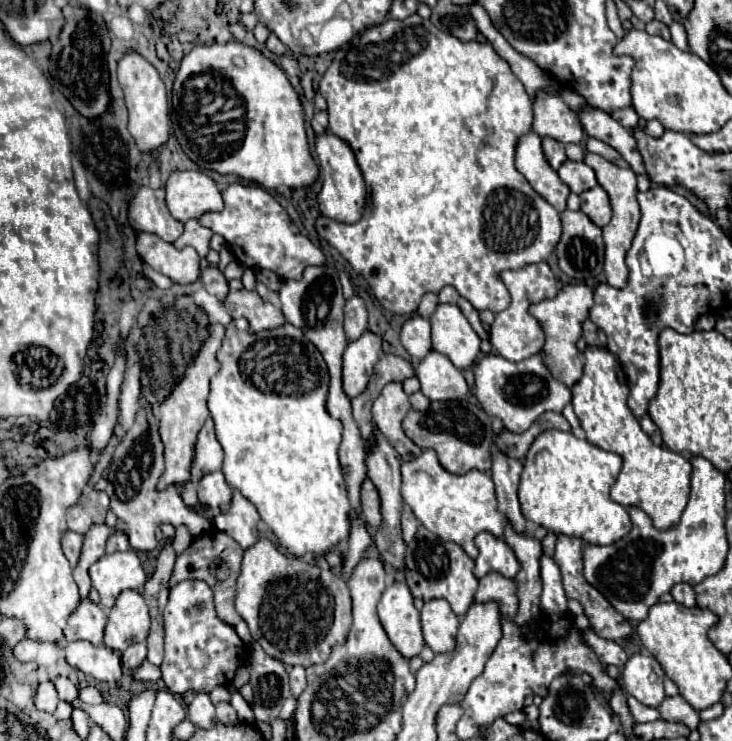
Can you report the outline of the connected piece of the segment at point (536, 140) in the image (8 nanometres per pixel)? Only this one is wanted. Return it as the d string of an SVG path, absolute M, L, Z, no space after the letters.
M532 130L524 134L516 144L516 168L524 174L530 186L546 198L558 212L566 210L566 198L570 188L560 180L560 176L550 168L542 152L542 138Z

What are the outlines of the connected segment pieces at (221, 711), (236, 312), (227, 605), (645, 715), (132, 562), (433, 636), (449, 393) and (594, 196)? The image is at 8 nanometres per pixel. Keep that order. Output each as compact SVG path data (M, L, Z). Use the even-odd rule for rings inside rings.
M220 702L216 706L216 718L222 722L222 724L238 724L238 716L234 712L234 708L228 704L228 702Z
M244 288L230 292L224 300L224 306L232 318L246 318L252 334L256 334L260 330L278 328L286 322L280 308L262 300L256 292L250 292Z
M210 530L198 538L194 538L192 544L176 558L176 566L174 566L174 572L170 578L170 586L176 586L184 578L204 580L214 592L218 618L230 626L236 626L242 620L240 614L234 610L234 590L236 590L236 578L238 578L242 554L244 554L244 550L238 546L238 542L234 542L234 538L230 538L226 532Z
M628 696L628 708L630 708L630 714L636 722L652 722L652 720L660 718L656 708L648 708L648 706L640 704L634 696Z
M134 550L104 554L90 566L92 586L100 594L100 604L112 608L122 590L140 590L146 582L146 572Z
M428 600L420 614L424 644L430 646L434 654L452 652L458 630L458 616L450 610L450 604L446 600Z
M430 350L414 368L420 380L420 390L430 400L462 400L468 392L468 384L458 368L436 350Z
M602 186L586 190L580 194L580 212L584 212L596 226L606 226L612 218L612 208L608 194Z

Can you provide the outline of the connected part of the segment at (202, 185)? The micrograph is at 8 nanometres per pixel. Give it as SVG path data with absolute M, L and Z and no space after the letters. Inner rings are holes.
M172 172L166 182L166 206L178 222L224 208L218 186L204 172Z

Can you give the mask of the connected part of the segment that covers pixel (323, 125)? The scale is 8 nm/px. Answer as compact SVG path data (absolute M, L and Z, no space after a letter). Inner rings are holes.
M316 110L314 118L312 118L312 128L314 128L316 134L326 132L326 128L328 128L328 114L324 110Z

